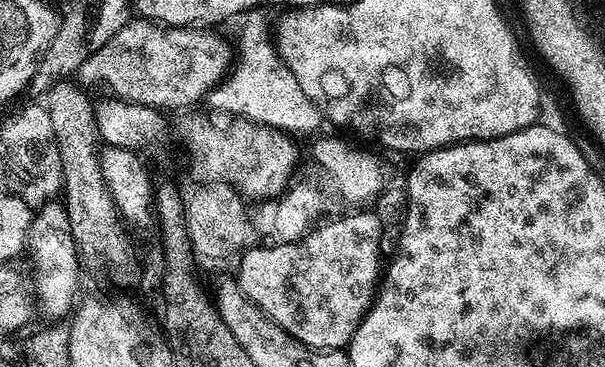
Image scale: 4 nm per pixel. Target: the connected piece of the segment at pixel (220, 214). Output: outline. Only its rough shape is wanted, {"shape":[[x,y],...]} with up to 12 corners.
{"shape":[[199,184],[186,201],[199,258],[226,259],[253,244],[242,195]]}

